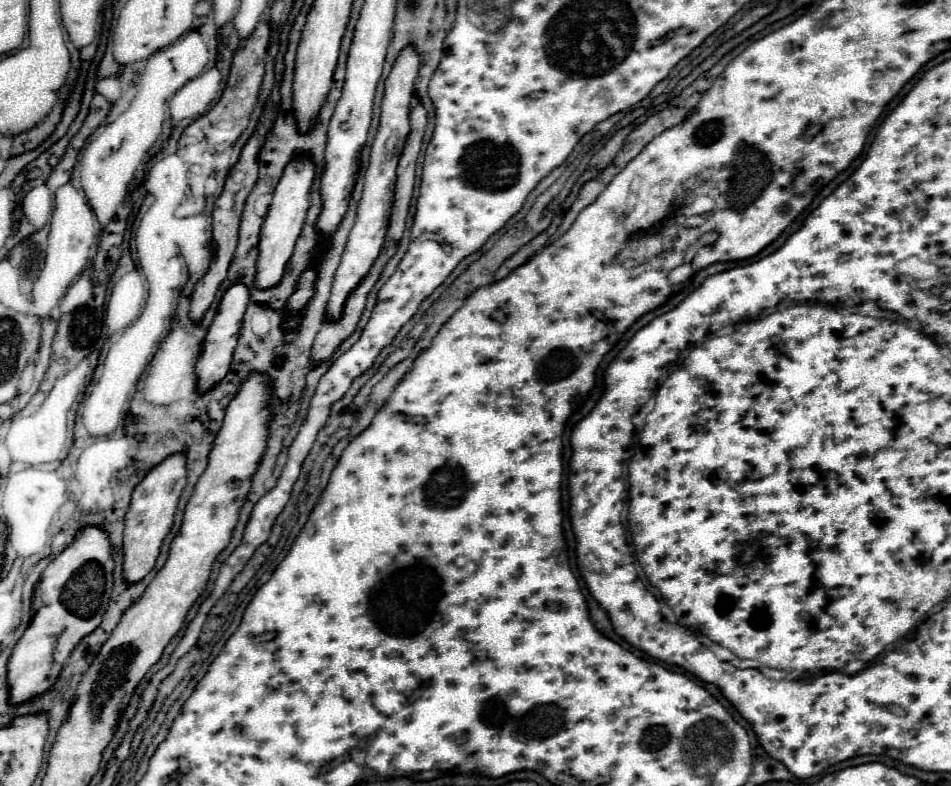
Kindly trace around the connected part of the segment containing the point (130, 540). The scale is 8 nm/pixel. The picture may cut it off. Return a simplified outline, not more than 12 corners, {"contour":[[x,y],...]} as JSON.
{"contour":[[172,453],[134,487],[124,529],[124,579],[156,563],[186,485]]}

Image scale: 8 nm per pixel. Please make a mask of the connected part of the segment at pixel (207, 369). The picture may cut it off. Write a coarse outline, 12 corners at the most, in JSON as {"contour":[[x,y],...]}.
{"contour":[[246,285],[222,295],[196,363],[198,387],[208,391],[230,369]]}

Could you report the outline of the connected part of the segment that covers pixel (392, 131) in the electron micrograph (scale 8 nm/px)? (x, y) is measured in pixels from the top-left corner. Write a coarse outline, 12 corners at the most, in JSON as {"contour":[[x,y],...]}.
{"contour":[[402,49],[384,81],[380,127],[328,301],[346,297],[376,261],[410,133],[418,53]]}

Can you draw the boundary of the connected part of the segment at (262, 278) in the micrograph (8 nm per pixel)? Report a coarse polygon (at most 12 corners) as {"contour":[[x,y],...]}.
{"contour":[[296,155],[260,233],[256,285],[278,285],[302,231],[316,177]]}

